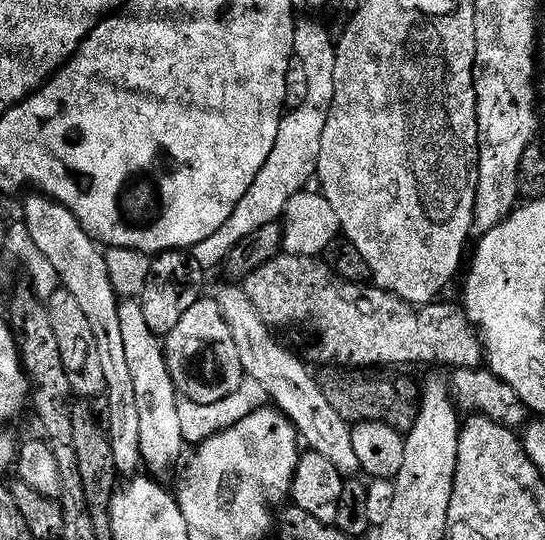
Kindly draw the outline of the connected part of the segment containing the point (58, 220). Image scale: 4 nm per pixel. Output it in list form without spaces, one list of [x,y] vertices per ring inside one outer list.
[[[30,193],[26,199],[24,222],[28,233],[38,249],[52,263],[58,274],[60,284],[72,294],[80,304],[81,310],[88,317],[96,341],[100,366],[104,368],[106,390],[104,400],[110,410],[110,439],[115,469],[119,476],[130,477],[137,467],[143,466],[140,449],[140,417],[136,406],[136,389],[132,382],[132,372],[128,370],[128,361],[124,350],[124,333],[120,330],[120,297],[114,292],[112,277],[108,277],[108,265],[103,248],[95,243],[85,229],[76,221],[76,217],[64,205],[55,199],[49,199],[41,193]]]

